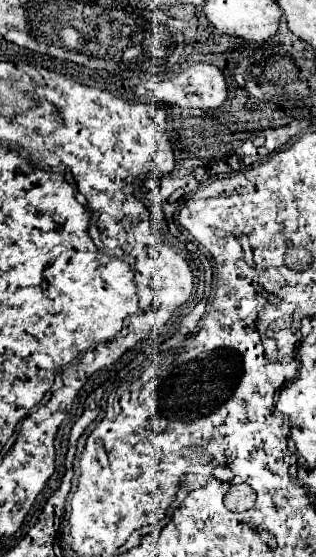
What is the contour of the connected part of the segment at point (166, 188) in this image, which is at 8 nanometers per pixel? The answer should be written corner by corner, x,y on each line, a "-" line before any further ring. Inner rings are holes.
165,176
160,179
161,185
161,195
163,200
168,200
169,196
178,188
177,178
172,178
171,176
-
173,181
176,181
175,184

